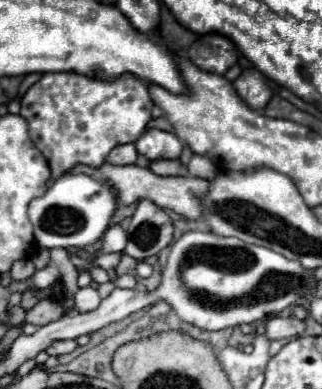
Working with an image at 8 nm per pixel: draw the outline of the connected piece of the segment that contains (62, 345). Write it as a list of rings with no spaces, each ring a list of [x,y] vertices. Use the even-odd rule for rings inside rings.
[[[57,340],[53,342],[49,348],[47,348],[47,354],[65,354],[65,352],[71,352],[77,348],[77,340]]]

